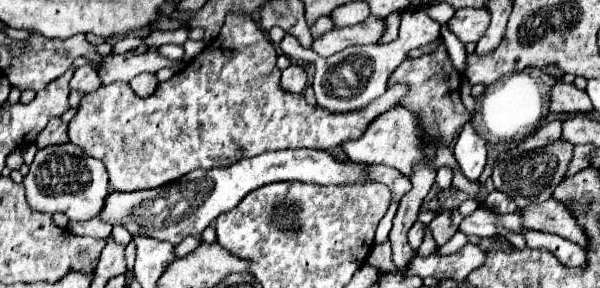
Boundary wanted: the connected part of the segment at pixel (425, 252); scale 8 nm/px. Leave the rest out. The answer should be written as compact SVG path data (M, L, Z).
M429 227L425 229L425 235L422 244L418 249L418 253L422 255L422 257L427 257L428 255L436 254L437 243L435 242L432 232Z

